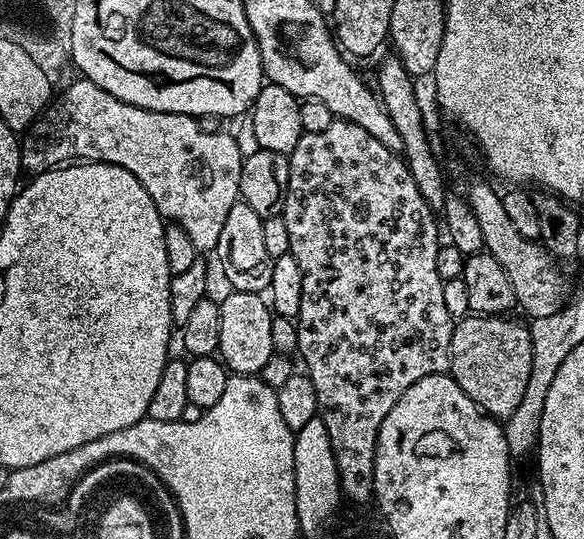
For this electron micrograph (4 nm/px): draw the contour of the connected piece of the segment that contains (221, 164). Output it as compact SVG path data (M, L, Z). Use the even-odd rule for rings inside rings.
M78 77L75 83L70 83L62 92L57 92L53 102L21 136L22 171L51 171L52 168L71 161L111 163L128 169L128 173L132 173L132 177L136 177L136 181L140 181L140 185L148 189L148 197L152 197L163 220L180 225L180 229L184 229L184 233L192 237L192 245L196 245L199 253L213 252L220 241L220 233L224 233L228 209L232 209L232 205L240 199L238 190L244 151L238 148L238 143L232 136L226 134L225 130L204 133L193 115L145 111L143 107L120 101L120 97L112 97L112 93L100 89L100 85L96 85L91 79Z

